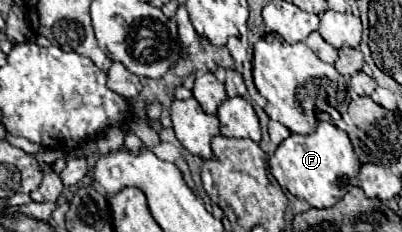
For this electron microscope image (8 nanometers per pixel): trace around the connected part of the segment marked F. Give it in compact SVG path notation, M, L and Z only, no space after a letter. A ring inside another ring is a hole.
M319 122L313 134L291 134L289 138L285 138L277 146L268 165L276 180L287 180L287 190L297 198L307 200L313 208L335 206L347 194L349 188L359 184L357 174L361 168L361 162L353 152L349 136L331 122Z

